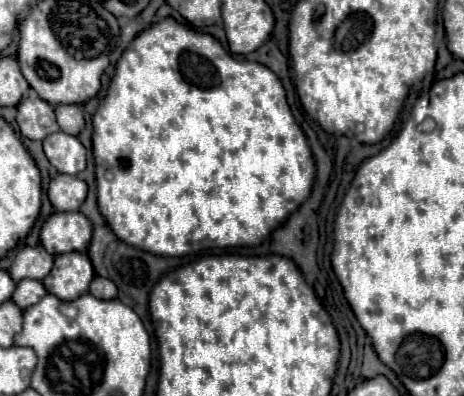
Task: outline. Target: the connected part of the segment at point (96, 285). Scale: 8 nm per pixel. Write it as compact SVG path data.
M96 276L94 282L90 284L90 294L94 294L96 298L102 298L102 300L110 300L110 298L116 298L118 296L118 290L114 286L114 282L110 282L108 278L102 278L102 276Z

